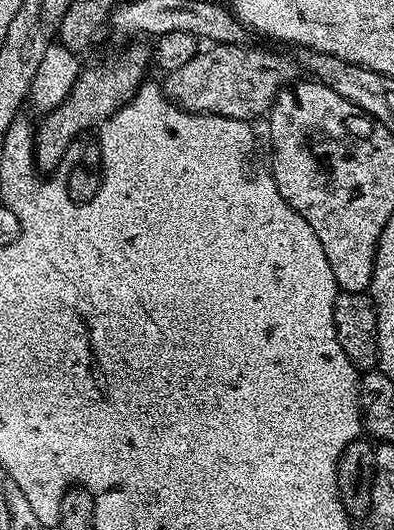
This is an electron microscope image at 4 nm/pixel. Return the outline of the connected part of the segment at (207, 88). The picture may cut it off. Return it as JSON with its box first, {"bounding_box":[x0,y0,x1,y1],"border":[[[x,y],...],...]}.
{"bounding_box":[163,45,299,121],"border":[[[213,45],[208,49],[209,51],[199,51],[196,56],[194,56],[190,62],[185,63],[183,67],[177,68],[175,71],[166,74],[164,78],[166,81],[163,81],[163,91],[165,95],[172,101],[174,104],[180,105],[181,108],[189,111],[190,113],[209,113],[219,115],[223,118],[233,118],[239,119],[240,121],[255,121],[255,118],[261,116],[266,116],[269,110],[272,108],[275,98],[277,98],[278,91],[283,89],[285,85],[292,84],[298,78],[299,75],[299,65],[298,62],[293,58],[289,59],[285,55],[275,53],[273,51],[263,51],[261,49],[251,49],[249,45]]]}

